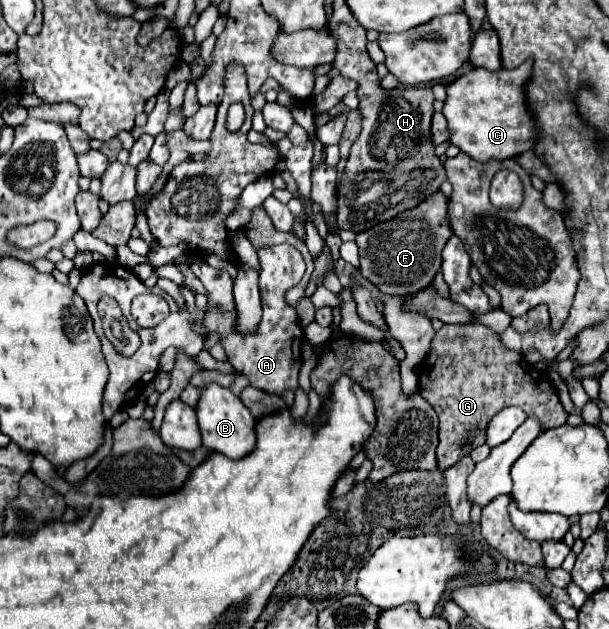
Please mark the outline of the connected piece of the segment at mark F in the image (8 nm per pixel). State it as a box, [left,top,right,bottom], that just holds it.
[357,191,453,295]

